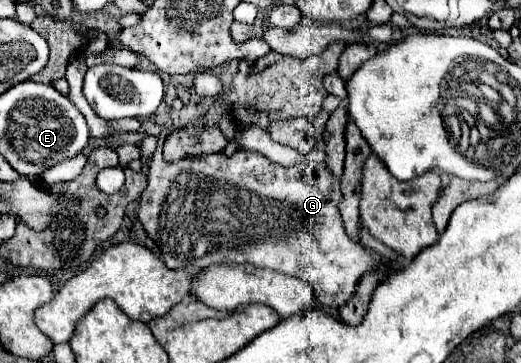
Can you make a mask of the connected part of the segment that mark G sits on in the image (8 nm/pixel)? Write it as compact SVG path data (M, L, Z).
M159 148L149 168L147 188L139 200L139 220L153 240L159 238L161 224L161 250L169 250L169 266L175 270L183 268L193 274L209 268L211 264L253 264L257 268L269 268L309 282L319 304L339 308L355 294L357 282L365 274L373 270L383 270L387 278L389 274L395 274L399 270L397 262L383 258L369 248L363 248L347 236L339 214L339 202L341 186L329 174L325 163L307 162L305 168L305 162L299 162L285 168L269 162L261 154L237 150L233 156L217 152L201 158L189 156L169 164L163 162Z

